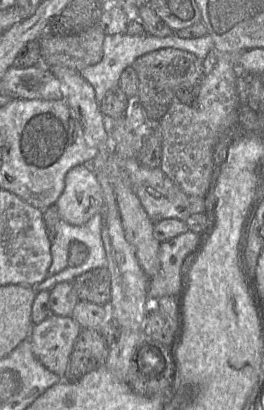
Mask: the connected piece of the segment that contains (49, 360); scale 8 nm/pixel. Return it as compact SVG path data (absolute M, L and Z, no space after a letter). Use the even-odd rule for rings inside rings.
M50 315L30 330L32 352L44 367L63 377L81 330L82 327L70 316Z

